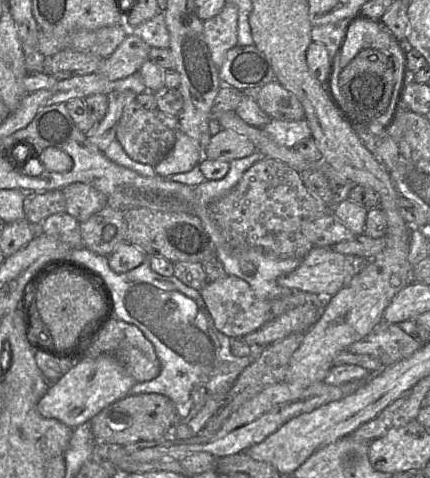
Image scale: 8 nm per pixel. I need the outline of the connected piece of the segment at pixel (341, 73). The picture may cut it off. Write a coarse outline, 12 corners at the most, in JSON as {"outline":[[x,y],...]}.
{"outline":[[350,19],[325,84],[352,124],[384,115],[405,43]]}

